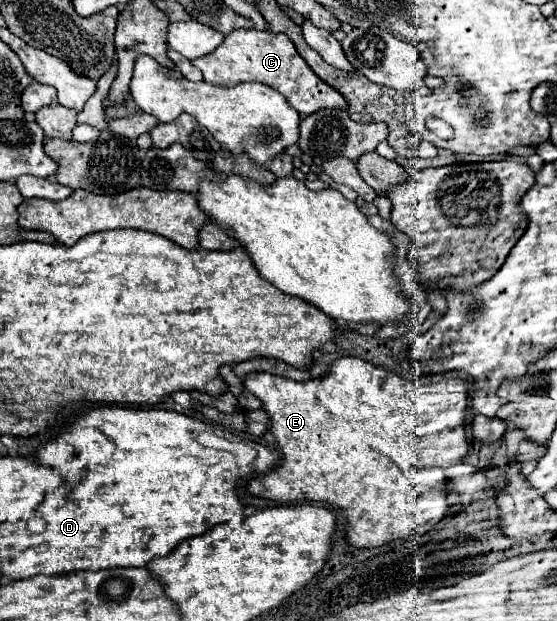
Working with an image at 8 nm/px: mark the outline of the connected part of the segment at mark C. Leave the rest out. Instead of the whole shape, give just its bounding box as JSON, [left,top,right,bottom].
[191,29,347,117]

